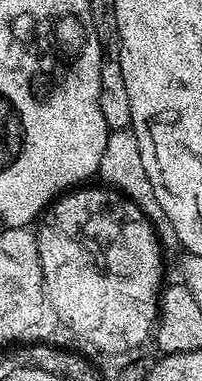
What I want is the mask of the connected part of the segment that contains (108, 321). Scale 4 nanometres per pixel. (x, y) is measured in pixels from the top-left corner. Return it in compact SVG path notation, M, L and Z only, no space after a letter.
M78 187L63 193L43 212L37 222L36 236L44 287L55 318L59 322L63 321L67 330L78 329L79 338L94 341L98 349L130 349L130 345L138 345L138 341L149 342L156 328L160 290L164 285L164 246L158 240L158 234L150 220L124 194L109 187L86 188L90 187Z

